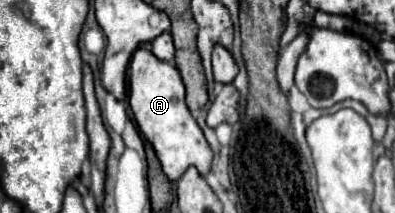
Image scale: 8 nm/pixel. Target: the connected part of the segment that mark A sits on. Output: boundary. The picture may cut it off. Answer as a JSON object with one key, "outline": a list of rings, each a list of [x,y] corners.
{"outline":[[[137,49],[129,65],[129,107],[139,131],[153,145],[169,181],[177,181],[191,165],[197,167],[199,175],[209,173],[213,151],[185,105],[185,87],[175,65],[159,61],[147,49]]]}

